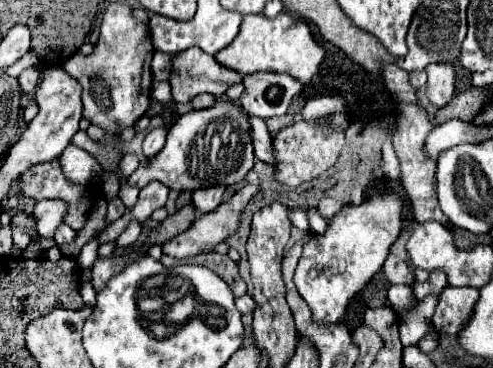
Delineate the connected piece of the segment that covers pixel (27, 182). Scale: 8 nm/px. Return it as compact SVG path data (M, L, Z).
M59 159L29 167L17 179L17 183L19 183L19 195L29 197L33 201L41 201L41 199L65 201L69 205L69 209L67 209L63 223L67 223L75 231L83 229L83 225L87 223L87 219L93 211L93 205L89 203L91 189L85 185L71 183L63 175Z

